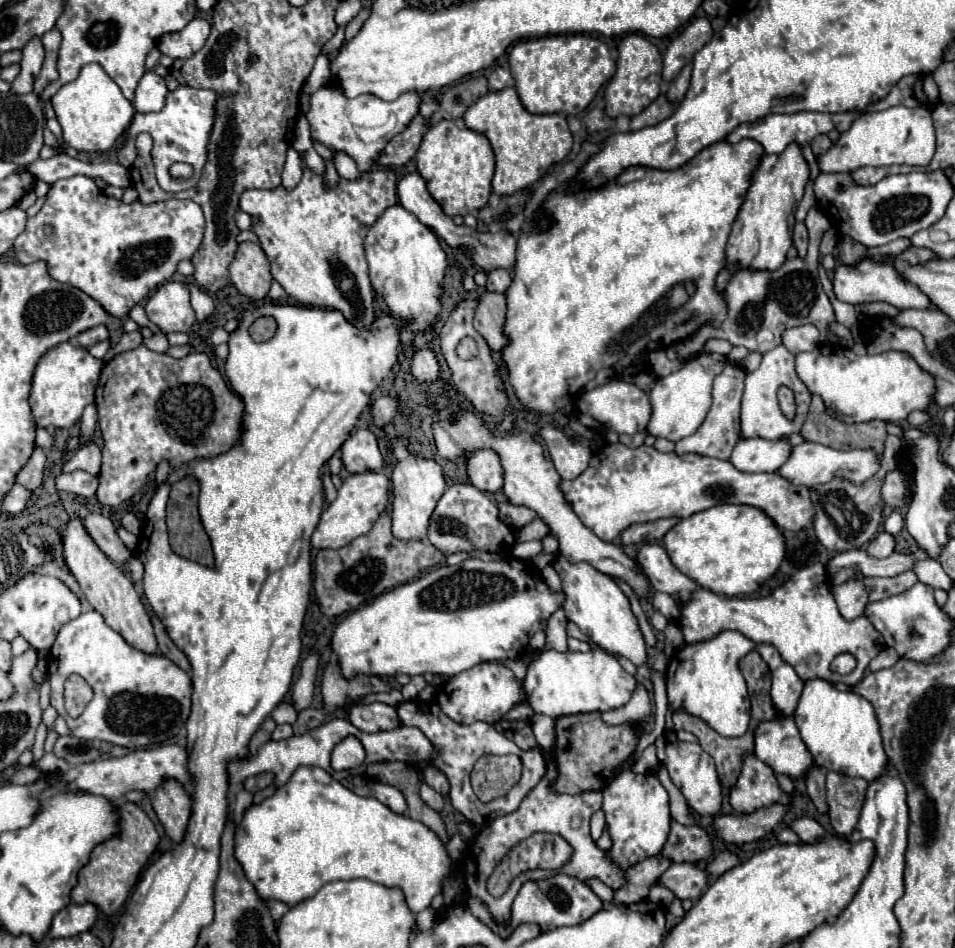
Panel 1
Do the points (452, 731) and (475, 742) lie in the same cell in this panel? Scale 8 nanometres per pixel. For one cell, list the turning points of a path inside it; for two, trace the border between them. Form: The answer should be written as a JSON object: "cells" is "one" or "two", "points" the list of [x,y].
{"cells":"one","points":[[457,745]]}

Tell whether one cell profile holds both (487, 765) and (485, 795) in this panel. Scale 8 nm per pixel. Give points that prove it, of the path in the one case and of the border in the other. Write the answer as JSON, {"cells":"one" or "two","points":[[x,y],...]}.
{"cells":"one","points":[[490,785]]}

